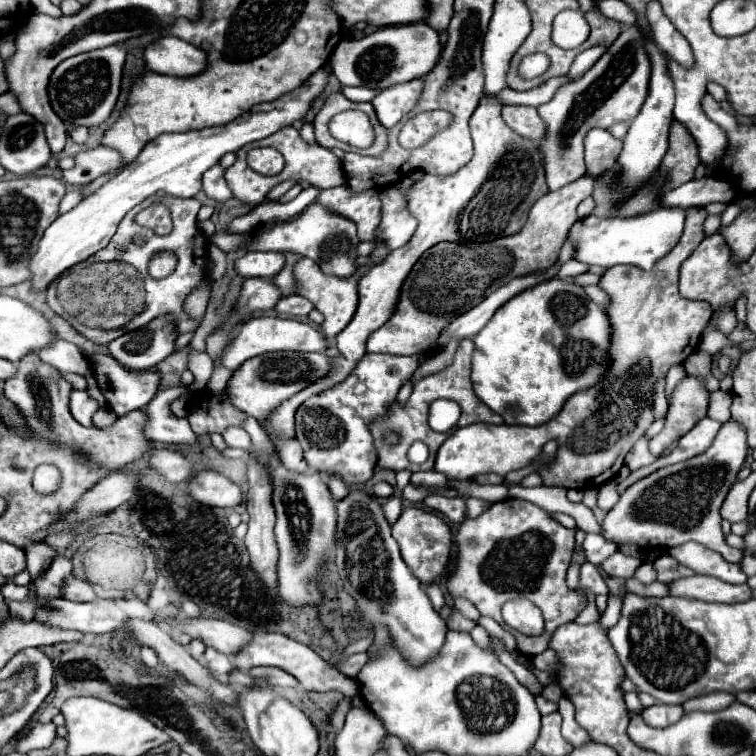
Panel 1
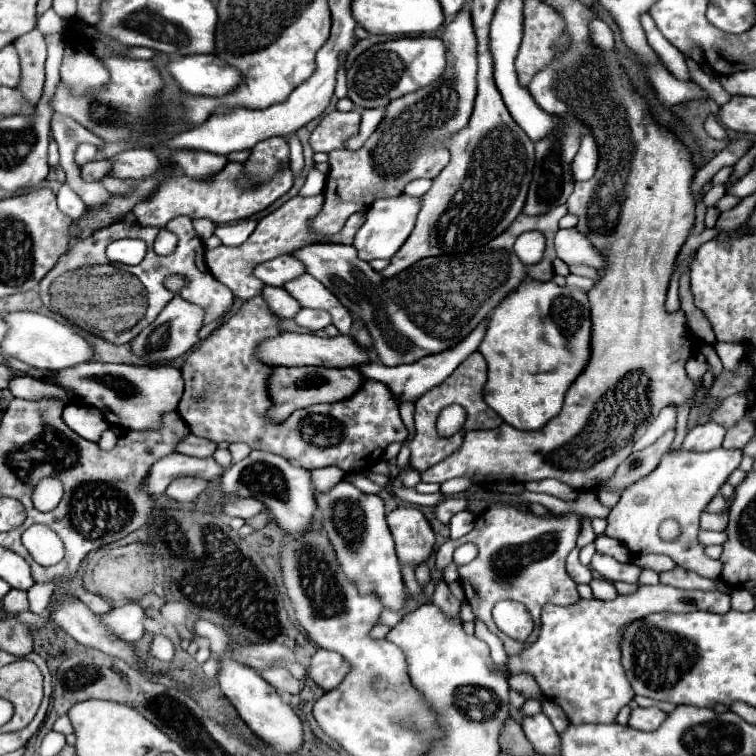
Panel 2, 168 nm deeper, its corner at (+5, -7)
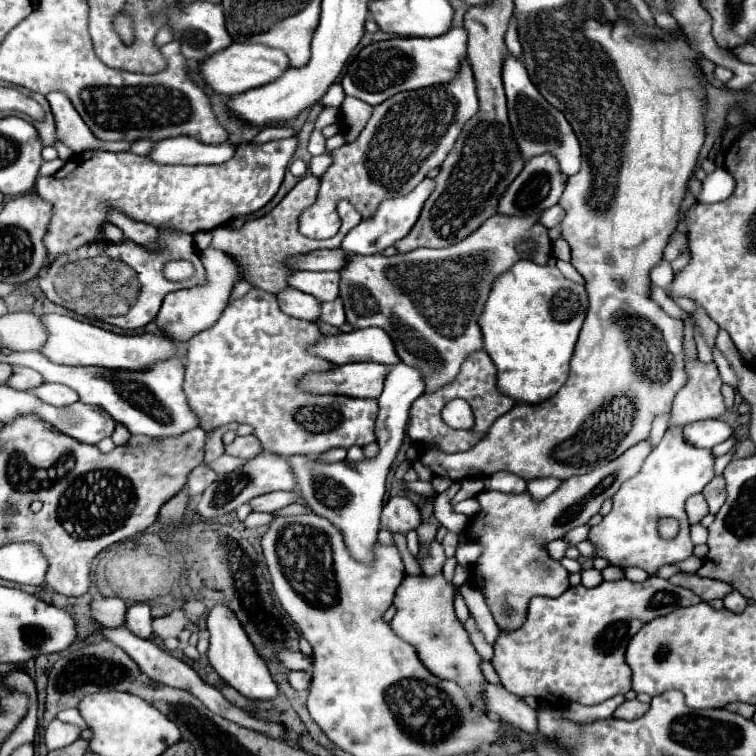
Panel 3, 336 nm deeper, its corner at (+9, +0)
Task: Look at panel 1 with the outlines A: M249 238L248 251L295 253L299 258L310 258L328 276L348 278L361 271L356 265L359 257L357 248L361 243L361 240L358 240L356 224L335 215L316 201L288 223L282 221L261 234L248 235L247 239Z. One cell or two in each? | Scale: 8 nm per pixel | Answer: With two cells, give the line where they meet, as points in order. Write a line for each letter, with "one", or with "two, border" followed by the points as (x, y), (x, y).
A: one

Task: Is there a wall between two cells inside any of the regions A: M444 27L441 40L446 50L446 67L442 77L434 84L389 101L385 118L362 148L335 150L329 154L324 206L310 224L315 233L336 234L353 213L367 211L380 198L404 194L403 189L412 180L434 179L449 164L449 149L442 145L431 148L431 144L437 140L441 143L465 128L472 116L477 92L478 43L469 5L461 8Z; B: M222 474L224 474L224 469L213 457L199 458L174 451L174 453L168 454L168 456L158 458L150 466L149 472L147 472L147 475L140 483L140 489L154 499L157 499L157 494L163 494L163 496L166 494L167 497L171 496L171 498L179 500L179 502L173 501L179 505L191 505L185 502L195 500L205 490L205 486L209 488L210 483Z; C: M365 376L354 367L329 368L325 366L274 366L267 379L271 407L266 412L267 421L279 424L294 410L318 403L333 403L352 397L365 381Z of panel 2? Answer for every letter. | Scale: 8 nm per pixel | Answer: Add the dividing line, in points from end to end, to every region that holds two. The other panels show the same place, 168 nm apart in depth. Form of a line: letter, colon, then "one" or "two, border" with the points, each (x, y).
A: one
B: two, border (209, 483), (206, 479), (196, 475), (177, 476), (167, 486), (166, 494)
C: one

